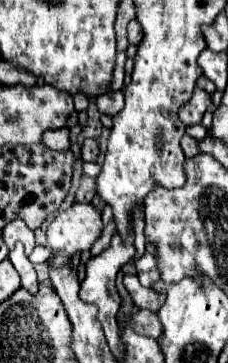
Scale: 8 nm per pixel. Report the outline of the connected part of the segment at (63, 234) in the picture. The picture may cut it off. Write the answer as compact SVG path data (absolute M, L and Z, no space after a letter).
M74 203L52 221L48 227L48 245L52 251L58 251L54 263L62 263L76 251L88 251L102 233L104 225L100 217L100 211L92 203Z

